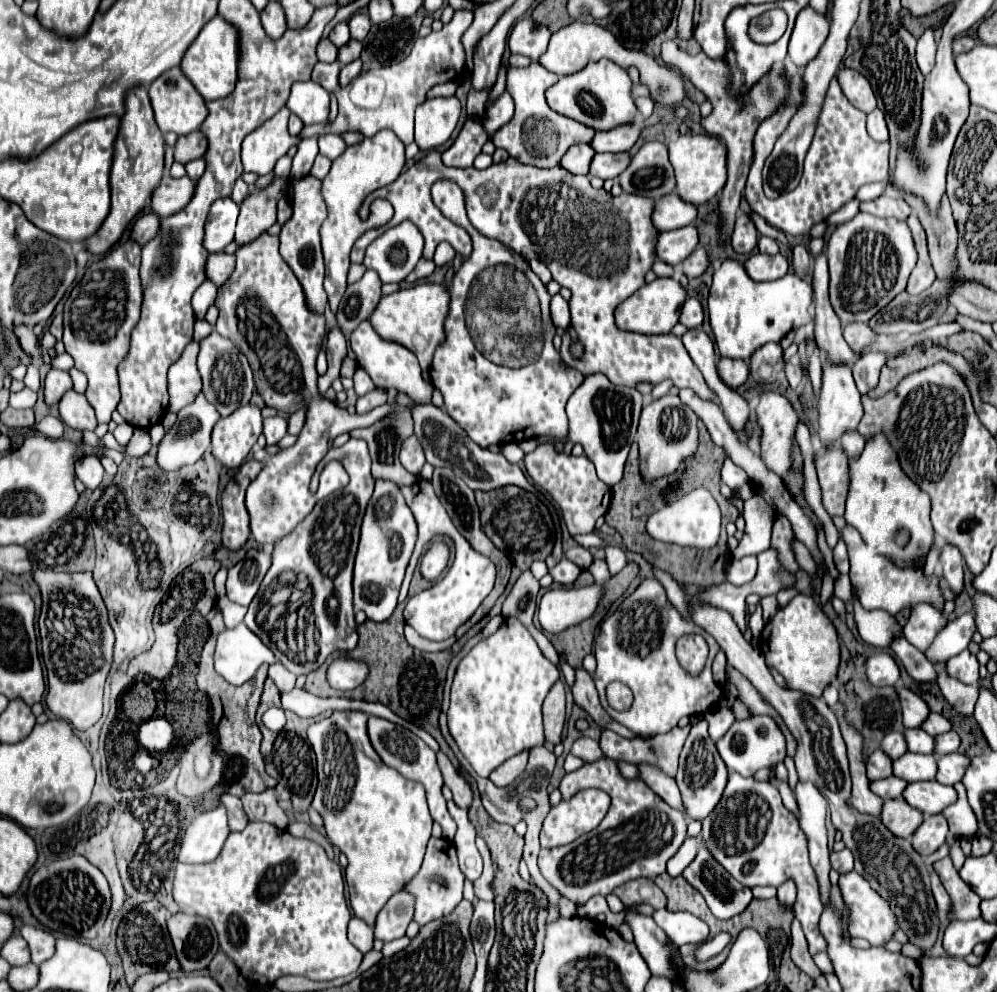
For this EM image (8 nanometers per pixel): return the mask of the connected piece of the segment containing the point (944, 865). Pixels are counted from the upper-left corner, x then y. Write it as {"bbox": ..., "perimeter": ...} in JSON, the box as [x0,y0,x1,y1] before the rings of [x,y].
{"bbox":[931,858,981,920],"perimeter":[[[943,858],[939,862],[931,864],[931,870],[937,868],[937,874],[941,876],[941,884],[945,886],[945,890],[949,892],[951,900],[953,900],[953,912],[949,916],[949,920],[971,920],[981,916],[981,898],[973,892],[973,888],[969,888],[969,884],[965,884],[959,876],[959,872],[953,868],[951,858]]]}

